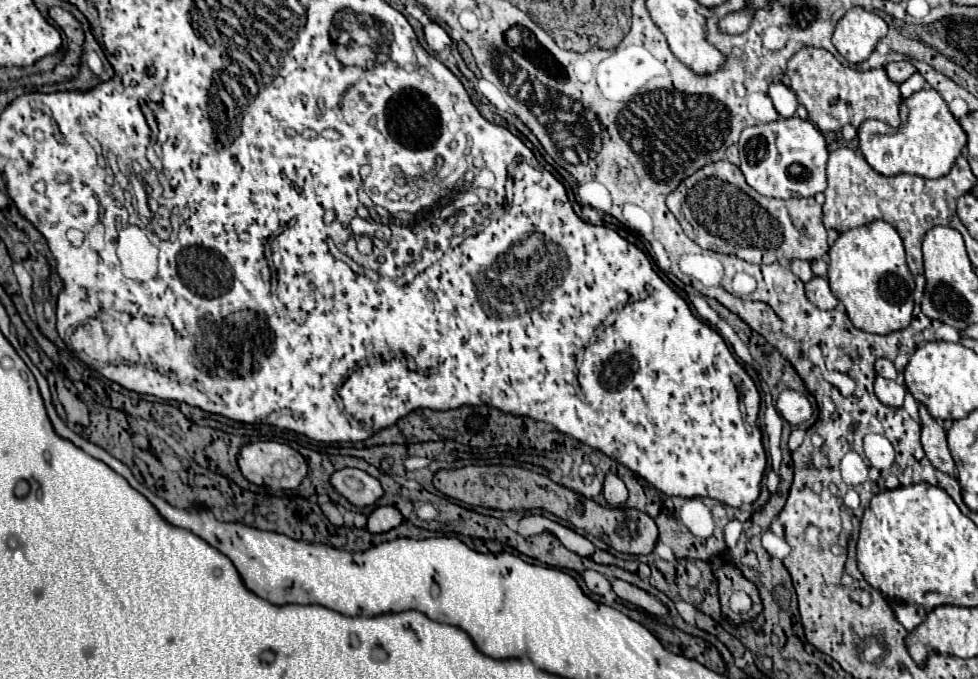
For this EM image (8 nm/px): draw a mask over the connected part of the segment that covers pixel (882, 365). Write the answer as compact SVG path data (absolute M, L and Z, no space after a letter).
M878 359L876 361L876 373L880 375L880 377L886 377L886 379L896 379L896 369L894 369L894 363L892 361L888 361L888 359Z

